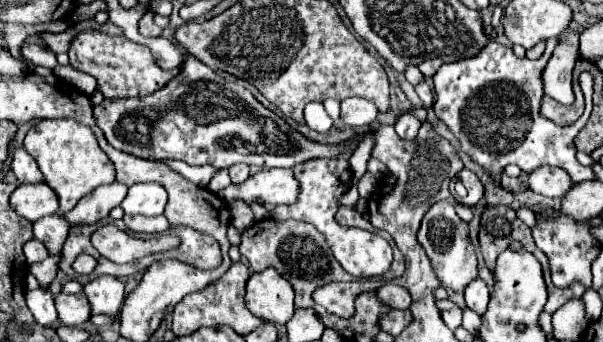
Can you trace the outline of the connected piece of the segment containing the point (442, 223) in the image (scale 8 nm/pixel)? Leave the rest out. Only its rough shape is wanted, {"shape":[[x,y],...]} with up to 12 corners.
{"shape":[[446,200],[424,214],[418,242],[444,288],[478,276],[468,224]]}

